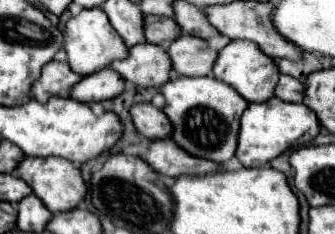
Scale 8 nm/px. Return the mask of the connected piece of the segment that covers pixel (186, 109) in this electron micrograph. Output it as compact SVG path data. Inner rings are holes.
M211 76L203 78L175 78L161 88L167 104L163 112L173 122L173 140L193 156L207 158L213 162L227 162L235 156L237 136L239 136L239 120L243 110L247 108L247 100L235 92L229 84L223 84Z

